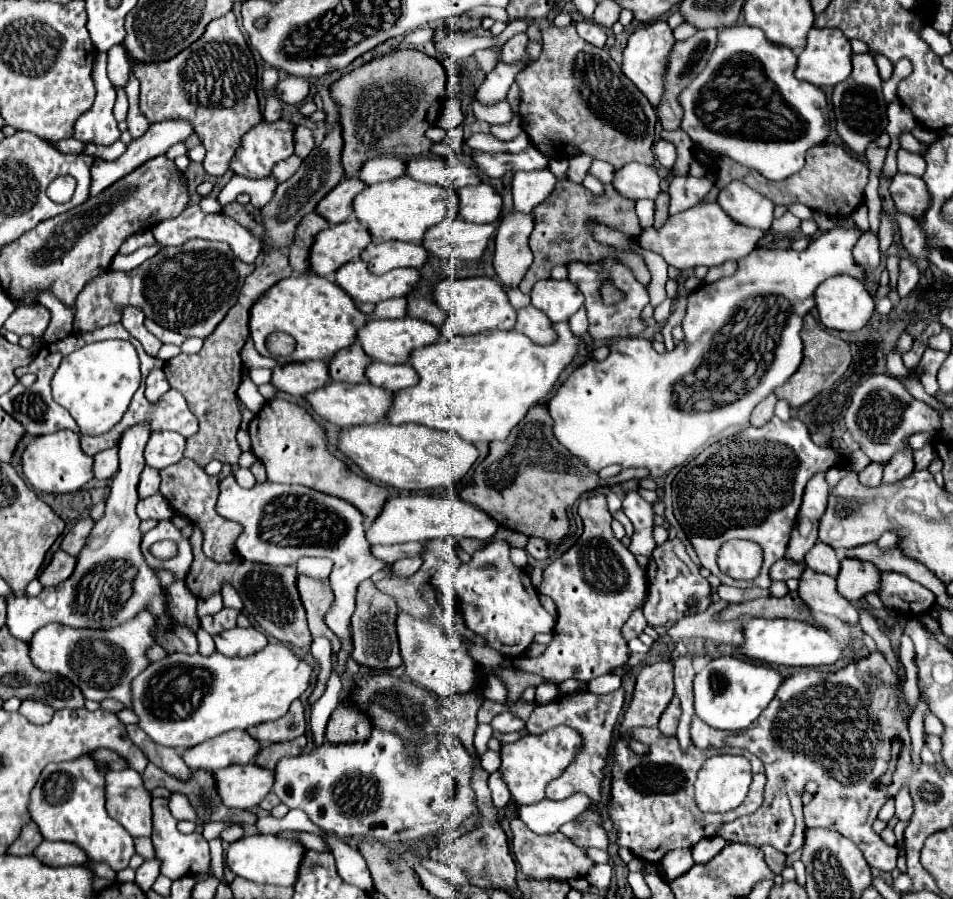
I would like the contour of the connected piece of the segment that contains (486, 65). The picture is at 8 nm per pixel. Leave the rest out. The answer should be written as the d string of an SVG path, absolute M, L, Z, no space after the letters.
M476 50L474 58L484 74L488 74L496 66L496 54L492 50Z

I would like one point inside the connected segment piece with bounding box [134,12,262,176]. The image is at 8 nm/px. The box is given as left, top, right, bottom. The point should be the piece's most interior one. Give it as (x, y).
(213, 83)

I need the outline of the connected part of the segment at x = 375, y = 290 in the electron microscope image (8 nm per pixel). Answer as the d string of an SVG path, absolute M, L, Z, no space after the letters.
M362 260L346 262L336 270L336 284L356 302L378 304L382 300L406 296L418 282L418 272L414 268L396 268L382 276L368 272Z

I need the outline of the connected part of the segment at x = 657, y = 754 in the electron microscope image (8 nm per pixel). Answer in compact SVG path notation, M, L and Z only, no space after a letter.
M636 728L634 736L642 740L654 740L652 750L644 756L636 756L630 752L626 742L616 742L614 746L614 766L612 766L612 790L610 790L610 802L608 802L608 818L614 824L616 830L616 844L632 850L638 858L644 858L646 862L656 864L662 860L662 856L674 848L692 848L698 840L710 838L716 834L718 824L724 824L738 816L738 812L732 814L704 814L698 810L694 802L694 780L704 764L714 754L742 754L752 764L752 784L748 790L748 796L744 800L746 812L752 814L762 804L762 792L766 784L764 766L762 762L742 748L696 748L690 746L686 754L680 752L676 738L666 738L660 734L658 728Z

